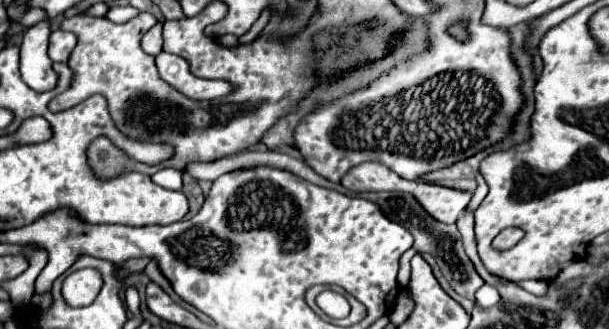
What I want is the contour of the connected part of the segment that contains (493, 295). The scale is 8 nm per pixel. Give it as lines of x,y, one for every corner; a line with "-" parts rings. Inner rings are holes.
485,284
479,292
477,292
477,302
483,306
483,308
491,308
495,304
501,302
501,296
499,296
499,290
495,286
489,286

